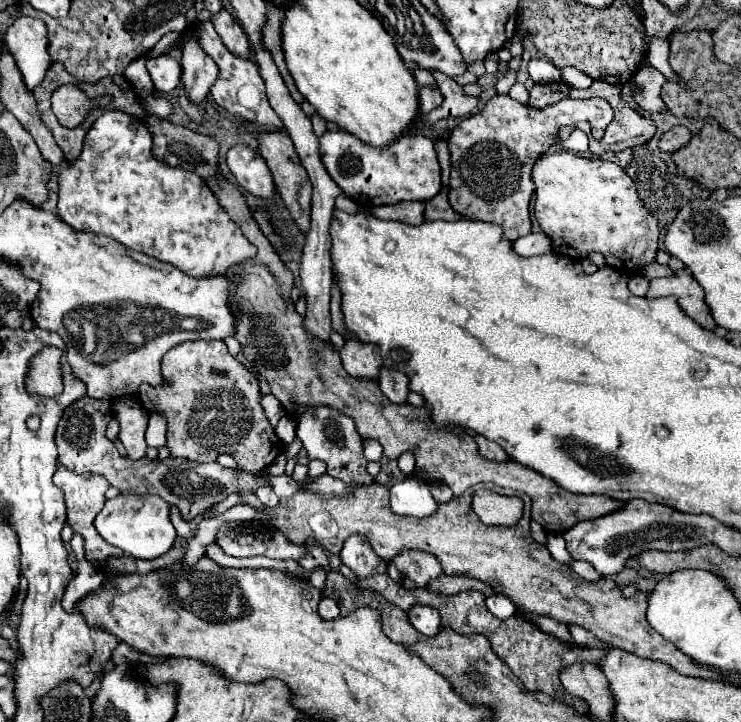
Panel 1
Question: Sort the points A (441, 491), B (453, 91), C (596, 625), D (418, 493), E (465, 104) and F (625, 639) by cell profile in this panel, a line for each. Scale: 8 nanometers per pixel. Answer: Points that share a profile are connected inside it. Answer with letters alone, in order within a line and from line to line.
A
B E
C F
D

